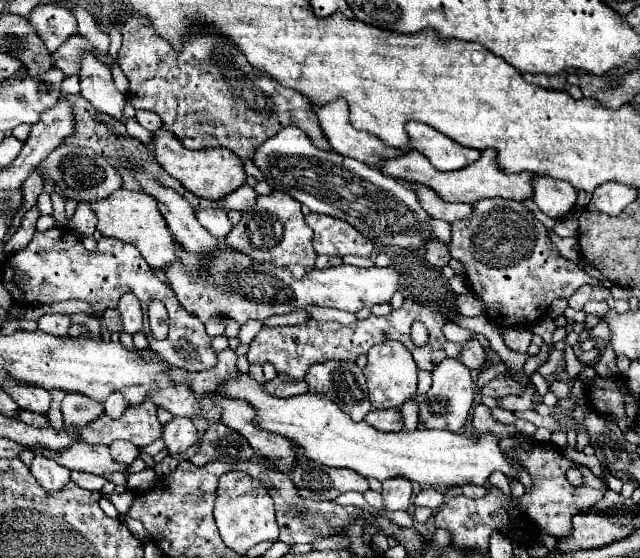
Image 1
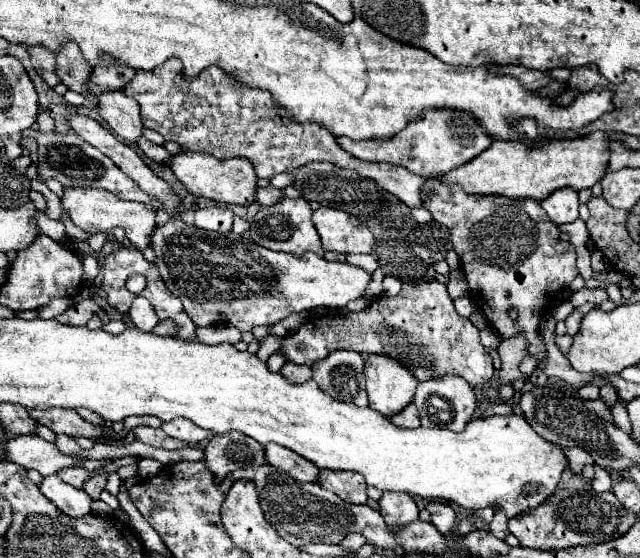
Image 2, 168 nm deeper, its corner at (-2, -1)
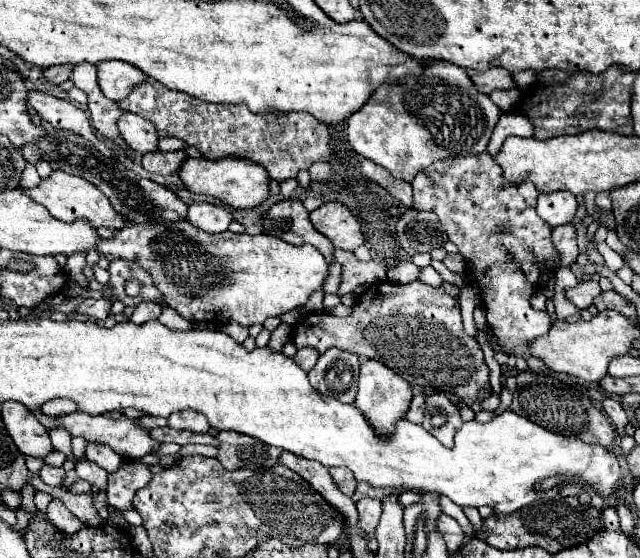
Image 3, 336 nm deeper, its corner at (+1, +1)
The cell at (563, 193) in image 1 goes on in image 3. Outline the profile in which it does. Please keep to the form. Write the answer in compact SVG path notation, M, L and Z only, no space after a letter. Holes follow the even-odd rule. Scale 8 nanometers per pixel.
M548 192L538 196L538 216L552 228L572 222L578 202L572 192Z

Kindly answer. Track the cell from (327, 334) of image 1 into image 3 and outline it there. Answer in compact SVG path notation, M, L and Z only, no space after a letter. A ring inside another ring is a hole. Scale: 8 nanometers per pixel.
M420 280L398 284L398 282L378 282L368 286L364 294L360 294L354 310L346 318L338 318L330 312L318 312L318 320L306 320L296 324L294 328L294 344L296 348L314 348L324 354L328 348L340 348L358 356L374 358L388 368L392 368L398 376L402 376L412 386L430 386L446 394L456 394L464 404L472 406L482 402L492 394L490 388L490 370L484 362L484 354L476 342L476 338L468 336L462 328L462 314L458 298L452 298L444 292L444 288L432 288Z

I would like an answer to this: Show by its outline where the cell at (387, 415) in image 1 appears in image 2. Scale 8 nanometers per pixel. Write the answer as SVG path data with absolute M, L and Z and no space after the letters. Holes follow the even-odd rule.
M409 404L407 408L403 408L399 414L391 416L389 422L393 422L395 426L401 426L401 428L417 428L419 426L419 414L417 414L417 408L413 404Z

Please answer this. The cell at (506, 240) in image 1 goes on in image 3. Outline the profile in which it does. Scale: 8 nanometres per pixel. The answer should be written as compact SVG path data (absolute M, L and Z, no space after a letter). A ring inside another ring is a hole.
M482 152L476 156L456 156L450 160L438 160L438 164L432 164L430 168L418 172L418 176L412 180L412 190L414 190L412 208L434 212L442 226L446 228L448 240L454 242L460 254L464 256L468 264L468 278L480 290L488 326L498 336L500 344L506 348L506 352L528 358L530 352L526 352L526 344L542 336L542 332L546 332L546 328L550 328L552 324L546 311L539 311L530 306L530 296L540 284L542 270L558 268L556 260L558 256L550 240L552 228L536 214L538 190L534 188L534 184L532 182L510 184L504 178L504 172L498 166L498 162L492 160L488 152Z

